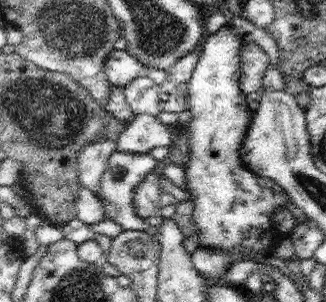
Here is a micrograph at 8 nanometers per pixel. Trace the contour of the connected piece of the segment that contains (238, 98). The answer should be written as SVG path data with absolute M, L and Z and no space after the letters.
M227 24L215 34L205 36L199 46L201 54L187 84L187 112L191 114L191 122L187 122L189 156L183 188L193 198L199 248L225 252L231 264L255 260L257 254L271 256L283 240L291 240L291 234L279 232L271 222L275 212L287 210L287 204L291 204L289 194L271 178L253 172L241 154L257 112L249 110L239 88L239 48L241 38Z

